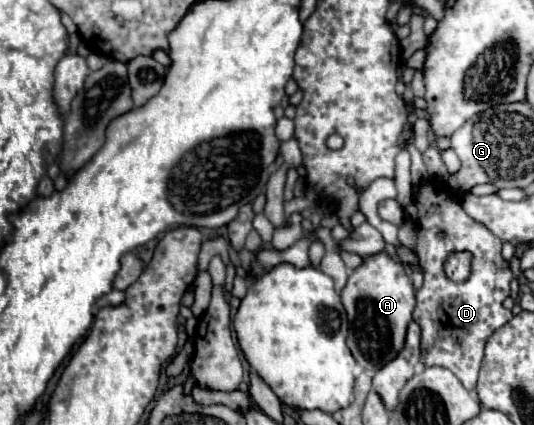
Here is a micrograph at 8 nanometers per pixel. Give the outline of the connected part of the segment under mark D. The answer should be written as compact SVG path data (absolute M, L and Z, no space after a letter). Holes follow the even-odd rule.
M430 181L422 183L416 193L416 207L418 207L416 255L420 259L420 265L424 267L424 285L416 293L416 307L414 307L414 321L422 327L422 359L420 361L424 365L438 365L438 367L450 369L462 381L466 389L474 389L488 337L512 319L512 311L504 309L502 305L504 299L510 297L510 279L512 279L510 267L500 255L502 241L494 233L484 229L484 225L476 225L476 221L472 221L464 213L460 201L454 197L454 193L446 185L430 183ZM440 231L444 231L444 239L438 237ZM460 249L468 249L474 255L472 277L468 277L468 281L464 283L452 283L448 281L448 277L444 277L442 265L448 253L460 251Z

